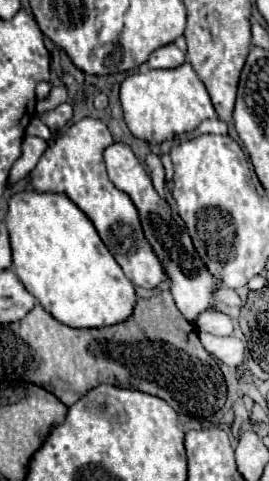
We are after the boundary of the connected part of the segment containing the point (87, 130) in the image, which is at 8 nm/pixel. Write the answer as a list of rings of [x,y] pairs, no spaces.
[[[83,118],[75,122],[63,136],[55,138],[55,142],[47,146],[39,164],[31,172],[31,188],[37,192],[51,190],[67,194],[89,216],[103,244],[109,248],[125,276],[135,286],[151,290],[165,282],[169,276],[143,234],[139,212],[133,200],[123,190],[115,188],[115,184],[107,176],[101,156],[101,146],[107,146],[107,142],[113,142],[113,138],[105,122],[95,118]]]

